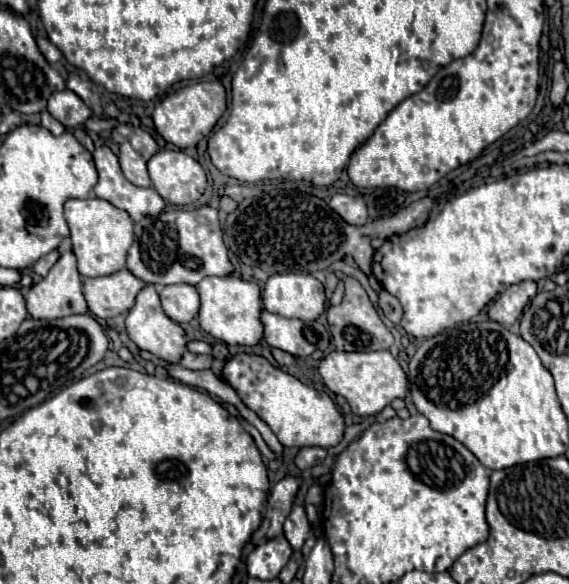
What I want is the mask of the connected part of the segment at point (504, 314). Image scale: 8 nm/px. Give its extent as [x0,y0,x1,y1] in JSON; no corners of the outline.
[488,281,536,327]

